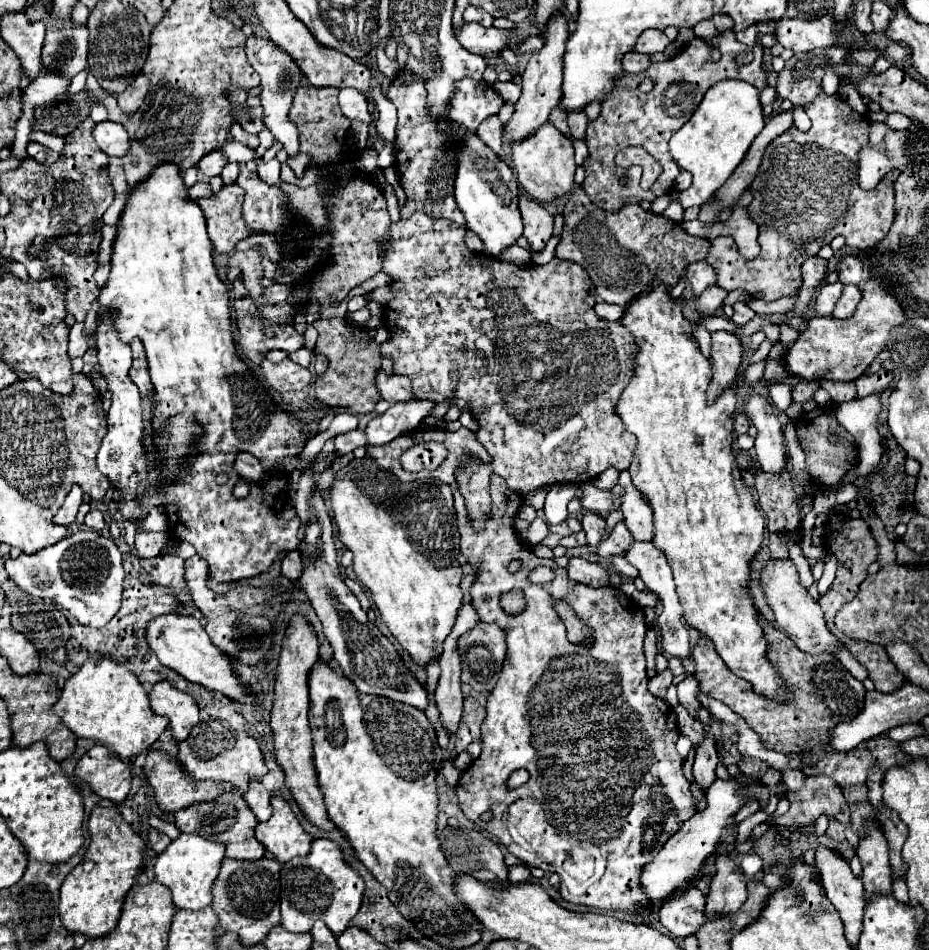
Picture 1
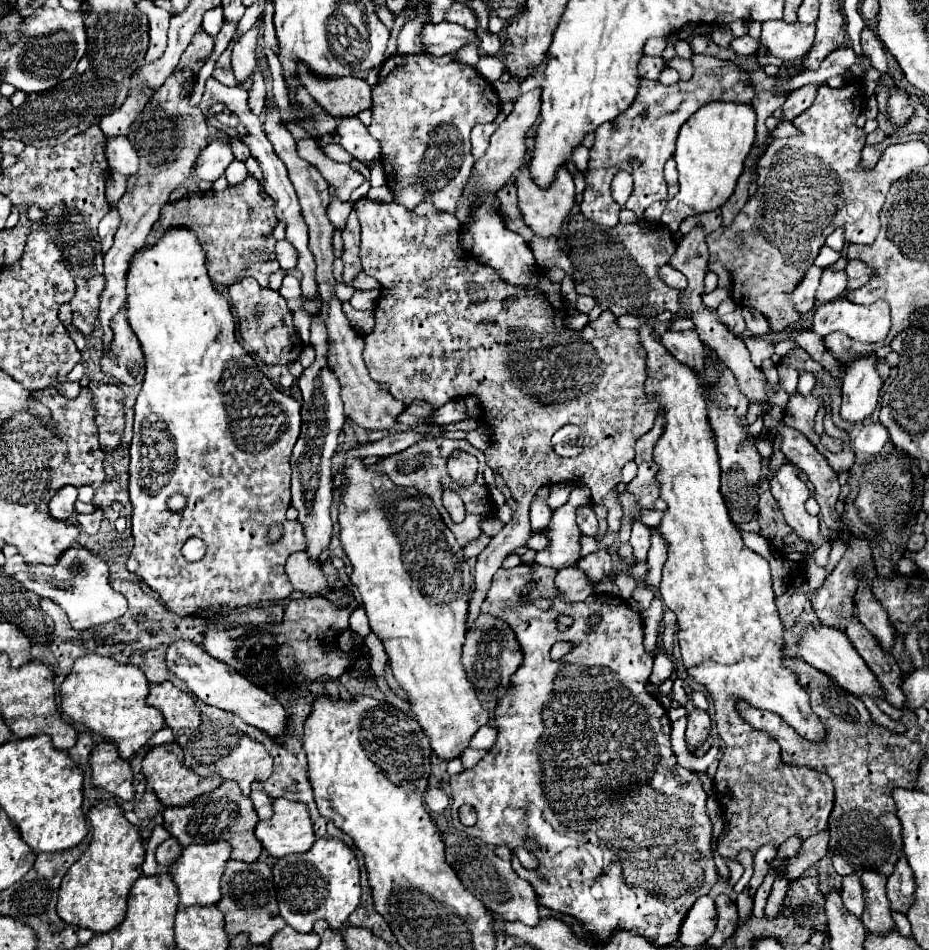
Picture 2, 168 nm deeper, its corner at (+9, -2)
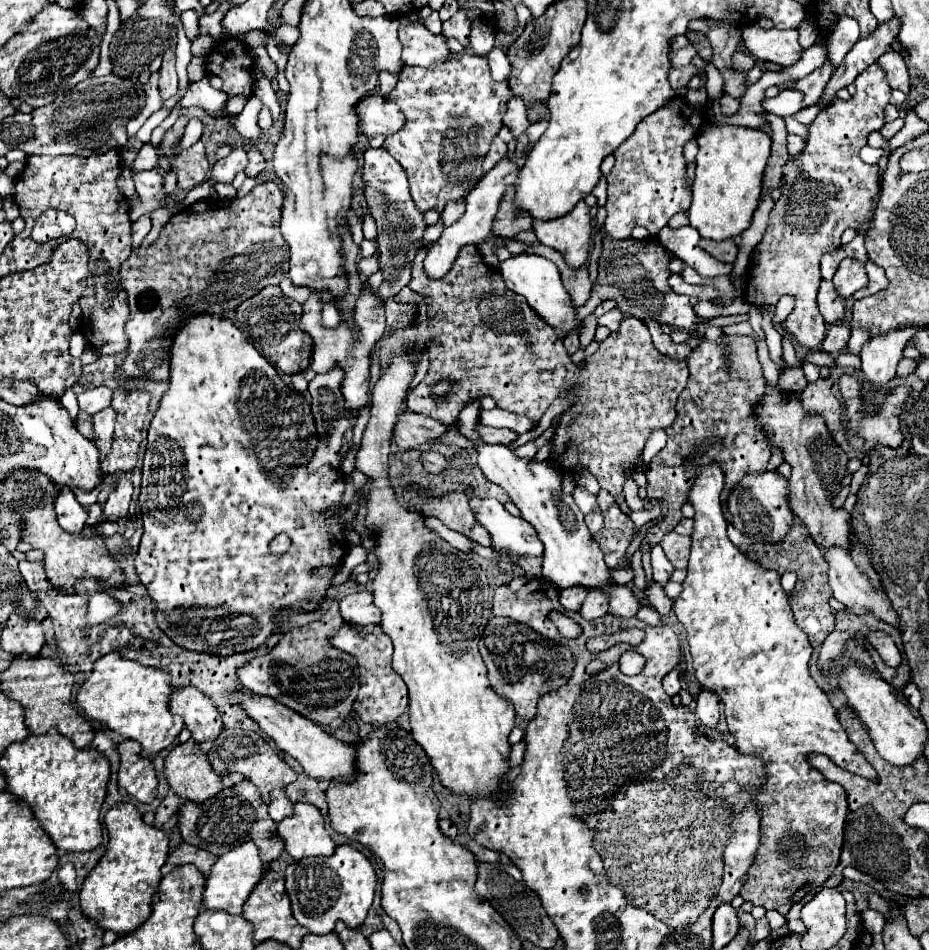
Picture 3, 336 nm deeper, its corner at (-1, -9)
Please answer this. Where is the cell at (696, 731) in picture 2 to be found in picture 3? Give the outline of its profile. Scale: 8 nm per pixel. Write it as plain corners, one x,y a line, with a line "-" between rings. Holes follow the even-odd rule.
702,688
696,698
696,718
700,720
704,730
710,730
710,728
716,728
718,716
720,716
720,706
718,706
716,694
712,690

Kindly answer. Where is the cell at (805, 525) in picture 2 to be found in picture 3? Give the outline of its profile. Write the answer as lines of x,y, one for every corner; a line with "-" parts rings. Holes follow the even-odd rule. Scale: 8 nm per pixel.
820,546
820,550
822,550
824,560
828,562
828,578
830,578
828,584
830,584
832,592
834,592
834,598
836,598
838,602
842,602
846,608
854,610
856,614
872,612
878,620
888,622
888,624
892,624
892,626
898,626
898,616
896,616
896,612
894,612
894,608
892,608
888,596
886,596
884,592
876,592
876,590
872,588
872,584
868,582
868,578
854,566
850,554
844,552
844,548
824,548
824,546

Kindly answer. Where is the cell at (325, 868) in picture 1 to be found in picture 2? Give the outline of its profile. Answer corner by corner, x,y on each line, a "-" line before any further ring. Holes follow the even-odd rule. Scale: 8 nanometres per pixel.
324,837
306,853
286,855
272,867
282,919
300,933
310,933
314,921
326,919
332,929
348,919
360,903
360,867
356,853
340,839

